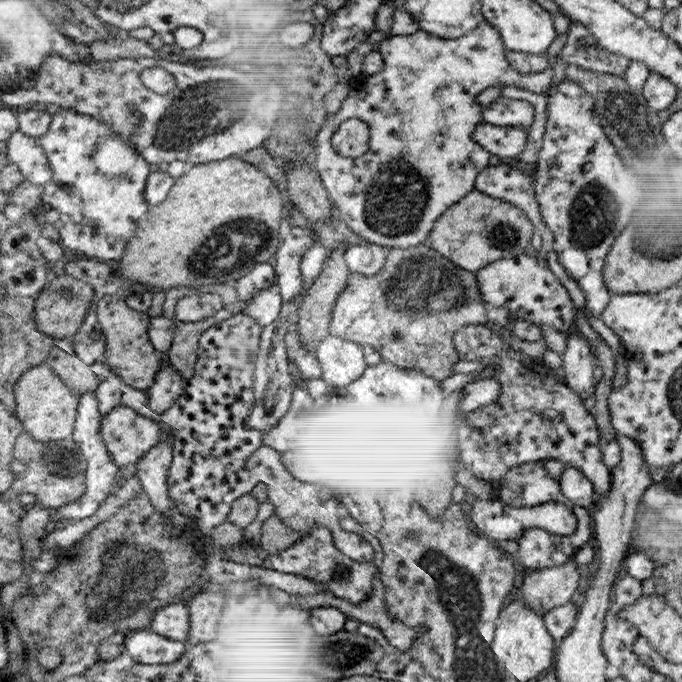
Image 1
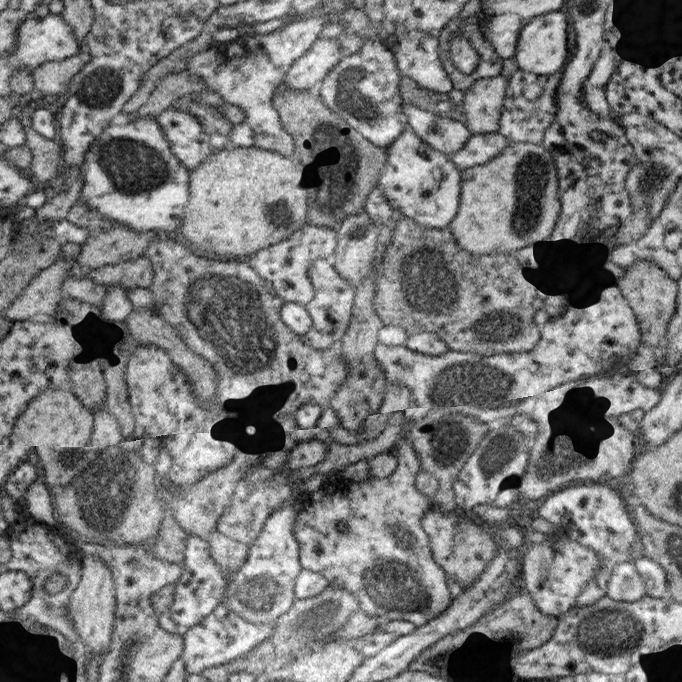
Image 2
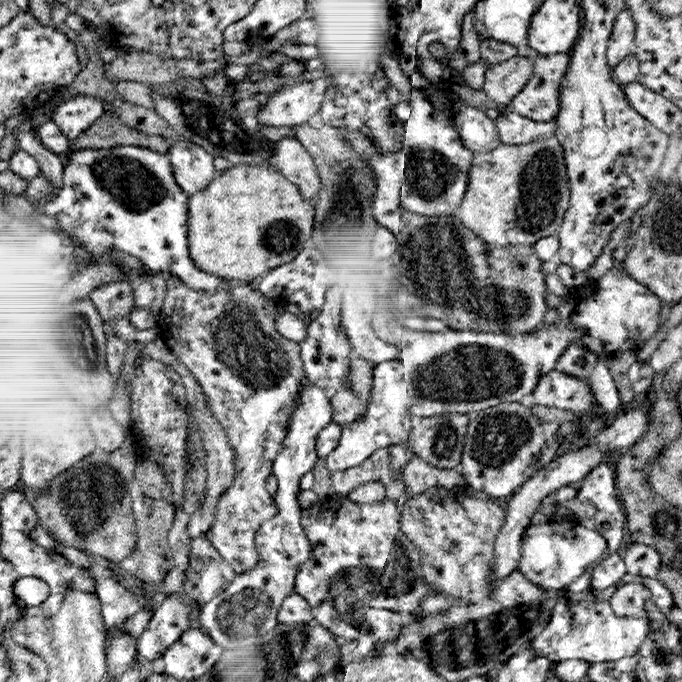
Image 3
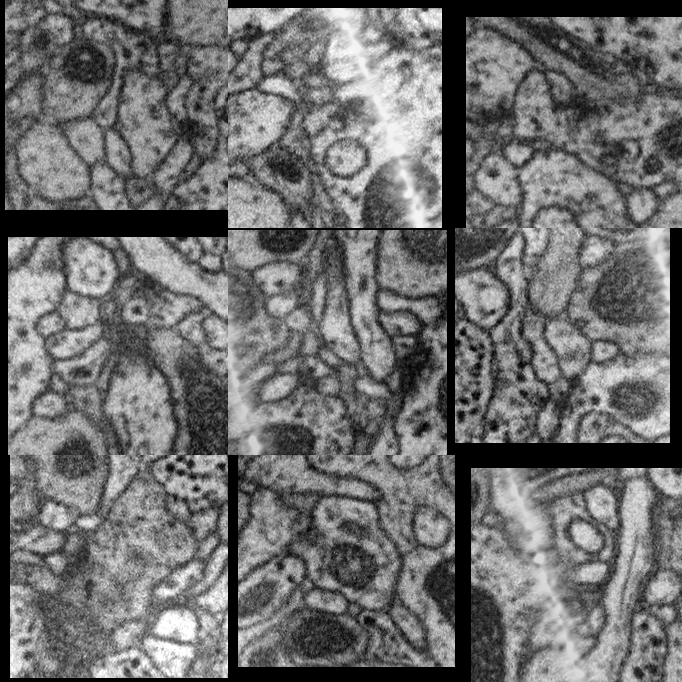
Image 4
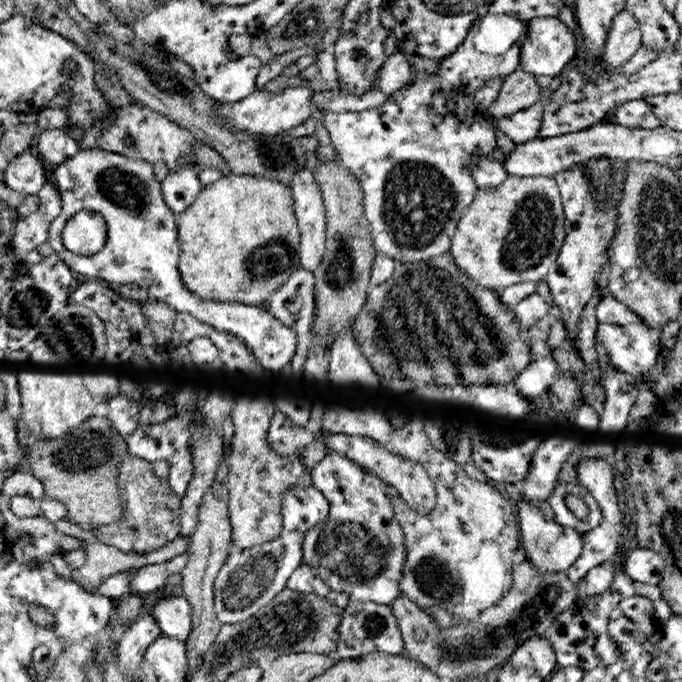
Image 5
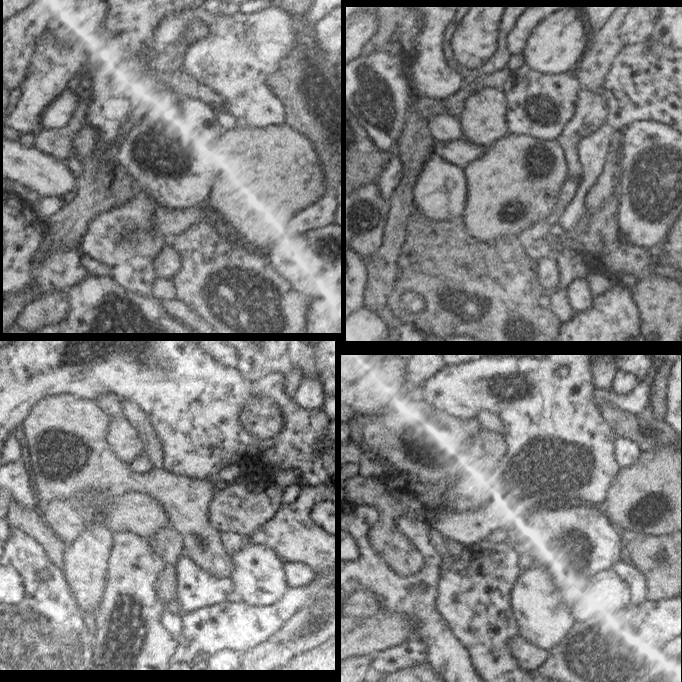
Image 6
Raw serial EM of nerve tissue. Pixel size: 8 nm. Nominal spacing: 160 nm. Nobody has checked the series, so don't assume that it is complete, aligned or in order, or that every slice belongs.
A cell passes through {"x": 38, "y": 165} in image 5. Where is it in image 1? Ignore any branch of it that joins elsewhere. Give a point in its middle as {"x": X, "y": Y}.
{"x": 24, "y": 151}

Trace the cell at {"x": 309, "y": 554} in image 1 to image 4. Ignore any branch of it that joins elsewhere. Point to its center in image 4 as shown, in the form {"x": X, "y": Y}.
{"x": 364, "y": 566}

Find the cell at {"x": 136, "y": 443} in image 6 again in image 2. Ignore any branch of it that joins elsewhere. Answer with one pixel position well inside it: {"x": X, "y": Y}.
{"x": 107, "y": 436}

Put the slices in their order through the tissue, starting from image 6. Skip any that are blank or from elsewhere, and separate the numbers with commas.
6, 2, 3, 5, 4, 1

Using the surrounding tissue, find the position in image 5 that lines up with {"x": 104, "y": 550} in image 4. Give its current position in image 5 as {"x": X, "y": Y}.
{"x": 93, "y": 536}

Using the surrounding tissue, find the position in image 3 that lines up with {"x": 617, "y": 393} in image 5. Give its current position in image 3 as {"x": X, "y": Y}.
{"x": 621, "y": 354}

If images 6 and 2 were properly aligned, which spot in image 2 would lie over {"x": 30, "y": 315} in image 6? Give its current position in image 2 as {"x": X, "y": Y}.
{"x": 9, "y": 318}

